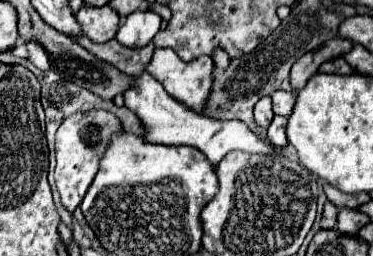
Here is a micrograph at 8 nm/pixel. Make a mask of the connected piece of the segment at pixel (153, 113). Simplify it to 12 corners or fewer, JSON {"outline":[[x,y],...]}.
{"outline":[[148,72],[124,104],[148,142],[194,146],[212,164],[274,148],[240,120],[196,116]]}

